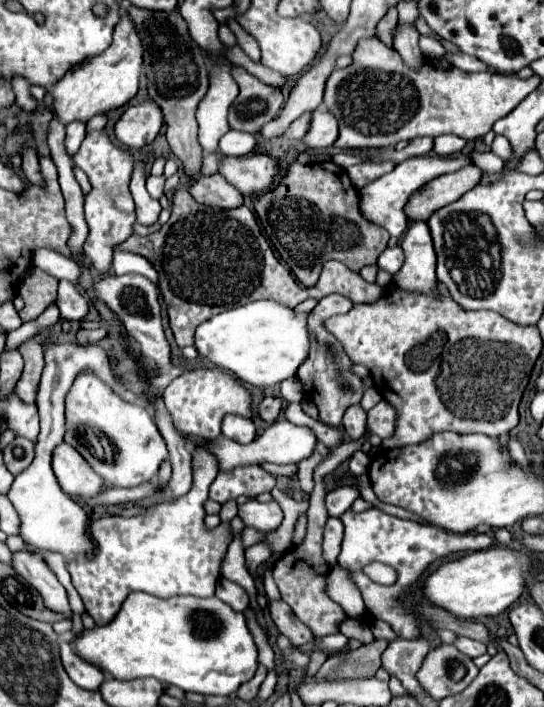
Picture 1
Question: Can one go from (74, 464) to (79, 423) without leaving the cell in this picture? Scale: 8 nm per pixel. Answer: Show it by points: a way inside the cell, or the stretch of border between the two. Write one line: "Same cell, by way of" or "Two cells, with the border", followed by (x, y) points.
Two cells, with the border (63, 442), (71, 445), (84, 457), (92, 466), (92, 469), (102, 477), (104, 485)

